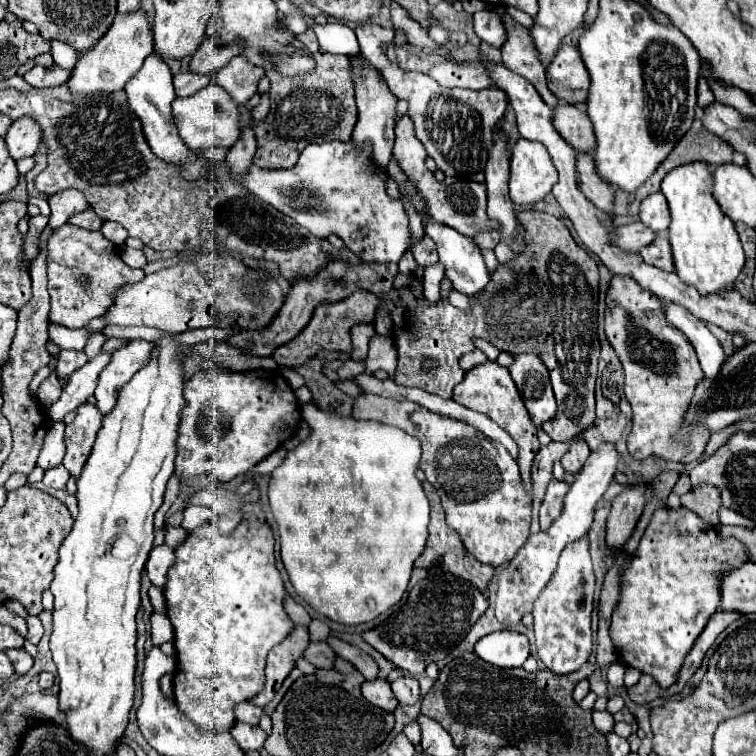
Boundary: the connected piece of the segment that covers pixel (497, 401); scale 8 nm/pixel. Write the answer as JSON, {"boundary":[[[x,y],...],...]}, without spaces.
{"boundary":[[[491,361],[473,367],[471,371],[465,373],[465,379],[453,389],[453,401],[461,403],[469,409],[475,409],[479,413],[489,415],[501,429],[505,429],[513,437],[513,441],[519,447],[517,465],[521,469],[521,479],[523,479],[525,487],[531,489],[531,463],[533,463],[533,457],[539,449],[537,427],[531,423],[531,417],[529,417],[529,413],[523,405],[523,399],[521,399],[511,375],[509,375],[509,369],[501,367],[499,363],[491,363]]]}

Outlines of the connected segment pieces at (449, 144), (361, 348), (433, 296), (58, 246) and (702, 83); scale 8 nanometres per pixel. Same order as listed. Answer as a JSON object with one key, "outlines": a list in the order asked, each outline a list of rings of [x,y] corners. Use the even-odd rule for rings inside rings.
{"outlines":[[[[365,23],[355,27],[361,53],[371,61],[385,77],[389,89],[409,103],[409,117],[415,123],[415,135],[427,149],[427,155],[437,163],[437,167],[447,175],[467,177],[471,181],[485,181],[485,163],[489,149],[493,147],[493,127],[505,113],[507,95],[489,87],[489,91],[471,91],[471,89],[447,89],[439,85],[425,73],[407,73],[397,63],[387,59],[383,45],[393,41],[393,29],[383,29],[375,23]]],[[[355,325],[351,331],[351,339],[353,339],[353,353],[351,357],[355,361],[365,361],[367,357],[367,349],[369,349],[369,341],[375,335],[375,329],[371,325]]],[[[435,263],[435,265],[431,265],[431,267],[427,267],[425,269],[425,275],[423,275],[423,287],[425,287],[425,297],[429,299],[429,301],[439,301],[439,283],[441,283],[441,279],[445,277],[445,273],[443,273],[443,265],[439,265],[439,263]]],[[[63,225],[47,239],[47,291],[51,297],[49,321],[69,329],[81,329],[93,317],[99,317],[115,301],[117,289],[139,283],[145,277],[141,269],[127,267],[119,257],[119,247],[107,241],[101,231],[87,231],[75,225]]],[[[701,75],[699,77],[699,89],[697,89],[697,103],[699,103],[699,107],[707,107],[711,101],[715,101],[713,91],[711,91],[709,81],[705,79],[705,75]]]]}

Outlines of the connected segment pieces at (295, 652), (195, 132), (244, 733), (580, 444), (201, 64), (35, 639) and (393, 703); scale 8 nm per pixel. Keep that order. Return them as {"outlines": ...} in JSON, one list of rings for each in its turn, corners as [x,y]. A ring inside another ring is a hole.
{"outlines":[[[[297,627],[283,643],[275,645],[269,651],[269,657],[267,657],[267,683],[265,683],[263,691],[255,699],[251,699],[253,705],[265,707],[275,697],[277,689],[281,687],[285,677],[291,673],[297,659],[303,657],[303,651],[307,649],[307,645],[309,645],[309,633],[305,631],[305,627]],[[305,637],[307,637],[307,643],[301,643],[301,641],[305,641]]],[[[209,83],[191,97],[177,97],[173,101],[173,117],[179,129],[179,137],[191,151],[207,151],[217,147],[231,149],[231,145],[235,145],[235,141],[241,137],[239,105],[235,105],[235,101],[231,101],[231,95],[217,83]]],[[[235,723],[231,729],[231,735],[235,737],[235,741],[239,743],[239,747],[243,751],[259,751],[267,739],[267,735],[261,731],[261,727],[243,725],[243,723]]],[[[579,433],[579,437],[575,437],[573,441],[571,441],[571,449],[563,455],[563,459],[561,459],[561,465],[563,465],[563,469],[565,471],[569,471],[569,473],[577,473],[579,469],[581,469],[581,465],[587,461],[587,457],[589,457],[589,447],[587,447],[587,443],[583,441],[583,433]]],[[[203,39],[195,55],[191,57],[191,71],[195,73],[209,73],[217,71],[227,65],[235,55],[243,51],[243,45],[215,45],[211,39]]],[[[29,615],[29,617],[27,617],[27,637],[25,637],[25,639],[29,639],[31,643],[37,645],[41,637],[43,637],[43,625],[41,625],[39,617]]],[[[375,679],[375,681],[365,681],[363,687],[363,697],[373,703],[375,707],[387,711],[387,713],[393,713],[397,707],[399,707],[399,701],[395,699],[393,691],[391,691],[391,685],[383,679]]]]}

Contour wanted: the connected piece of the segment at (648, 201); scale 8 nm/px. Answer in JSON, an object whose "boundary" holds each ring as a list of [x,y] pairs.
{"boundary":[[[655,193],[651,197],[645,197],[641,203],[641,213],[639,213],[641,221],[651,227],[655,233],[667,233],[671,217],[669,217],[669,207],[667,207],[667,199],[663,193]]]}

